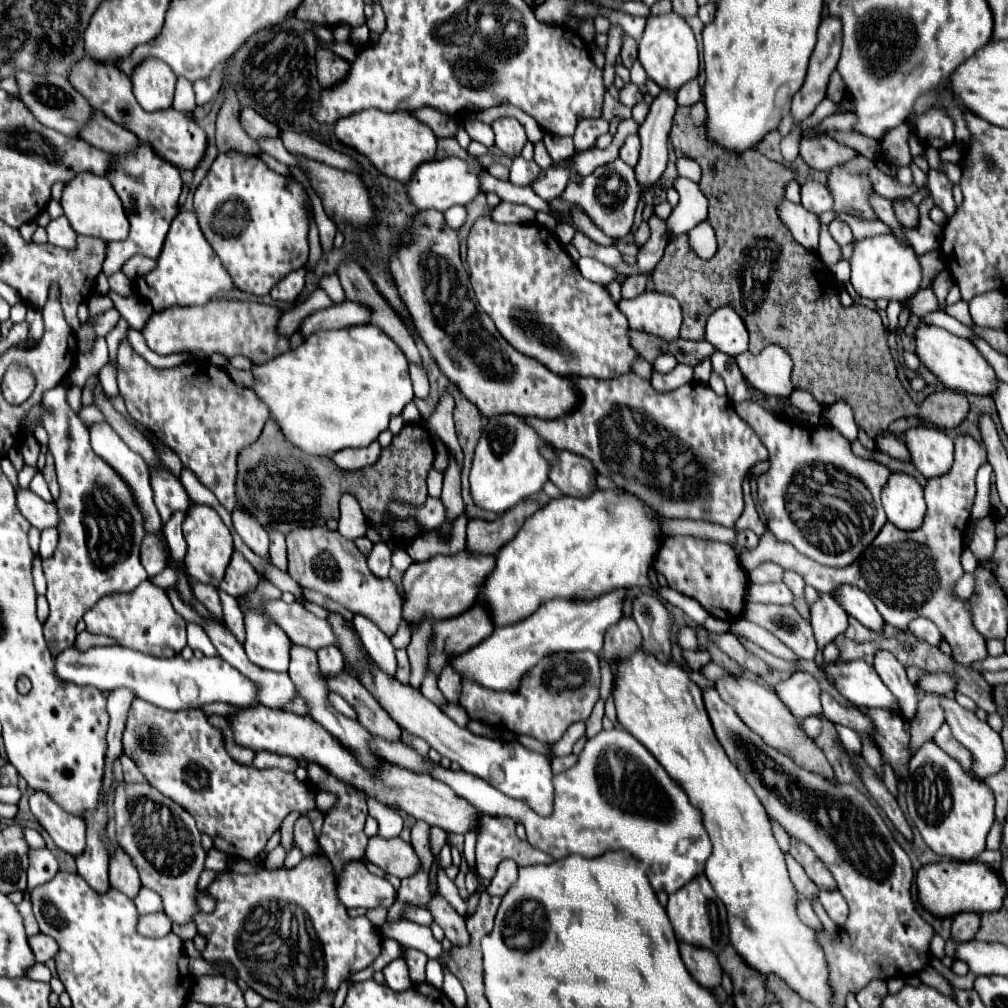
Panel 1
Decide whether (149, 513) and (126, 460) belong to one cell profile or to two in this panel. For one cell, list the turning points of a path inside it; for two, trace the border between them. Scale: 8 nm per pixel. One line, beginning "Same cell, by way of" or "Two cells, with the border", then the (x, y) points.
Same cell, by way of (136, 485)

